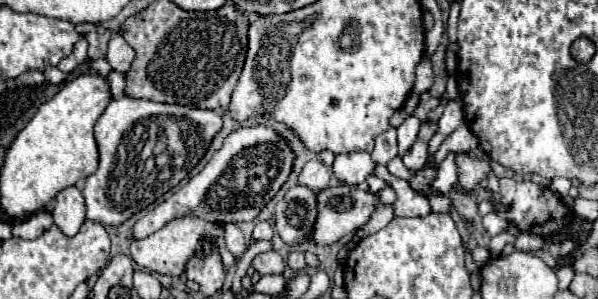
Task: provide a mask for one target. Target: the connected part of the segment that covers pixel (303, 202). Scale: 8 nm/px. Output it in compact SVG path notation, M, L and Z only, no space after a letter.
M305 186L291 188L275 208L275 228L283 242L295 244L311 236L317 216L315 194Z

